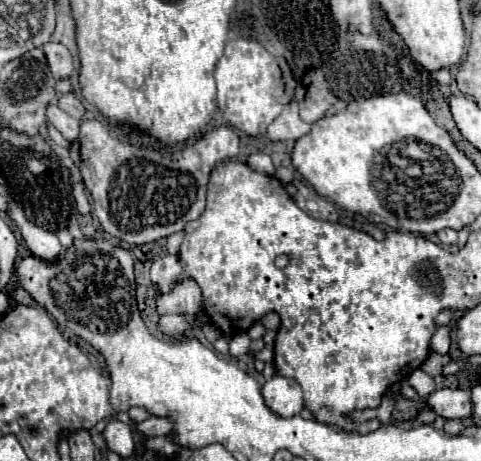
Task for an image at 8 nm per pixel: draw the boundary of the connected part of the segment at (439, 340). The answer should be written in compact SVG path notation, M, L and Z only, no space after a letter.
M440 326L430 342L430 348L432 352L438 352L438 354L448 354L448 348L450 348L450 326Z

